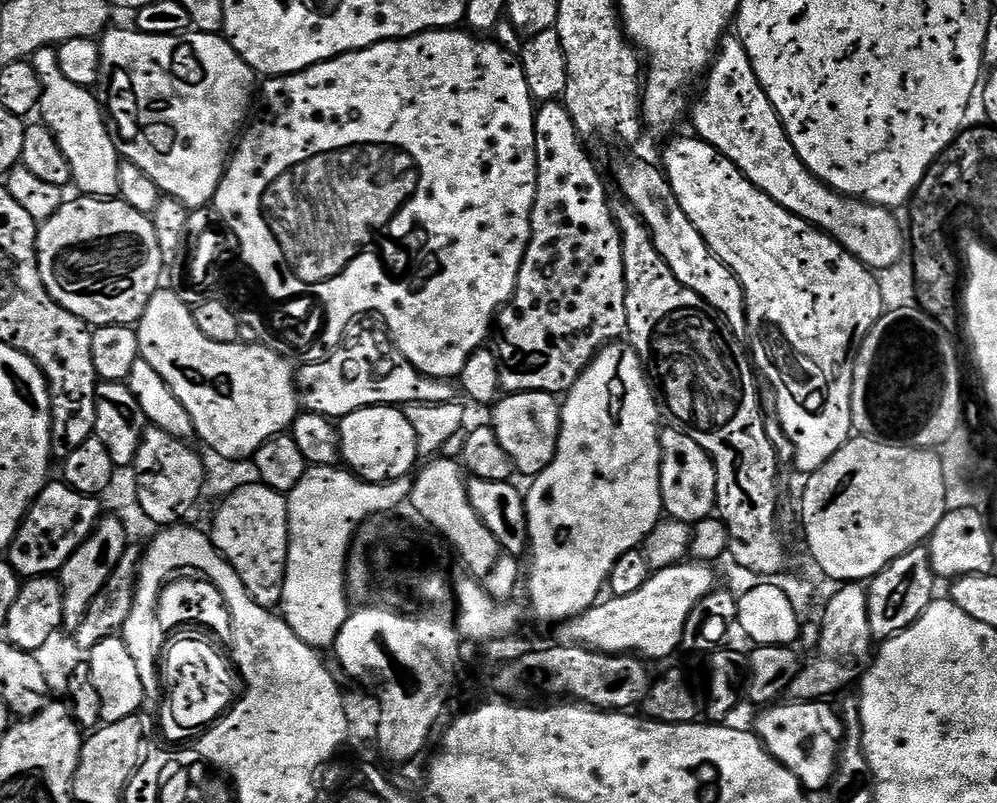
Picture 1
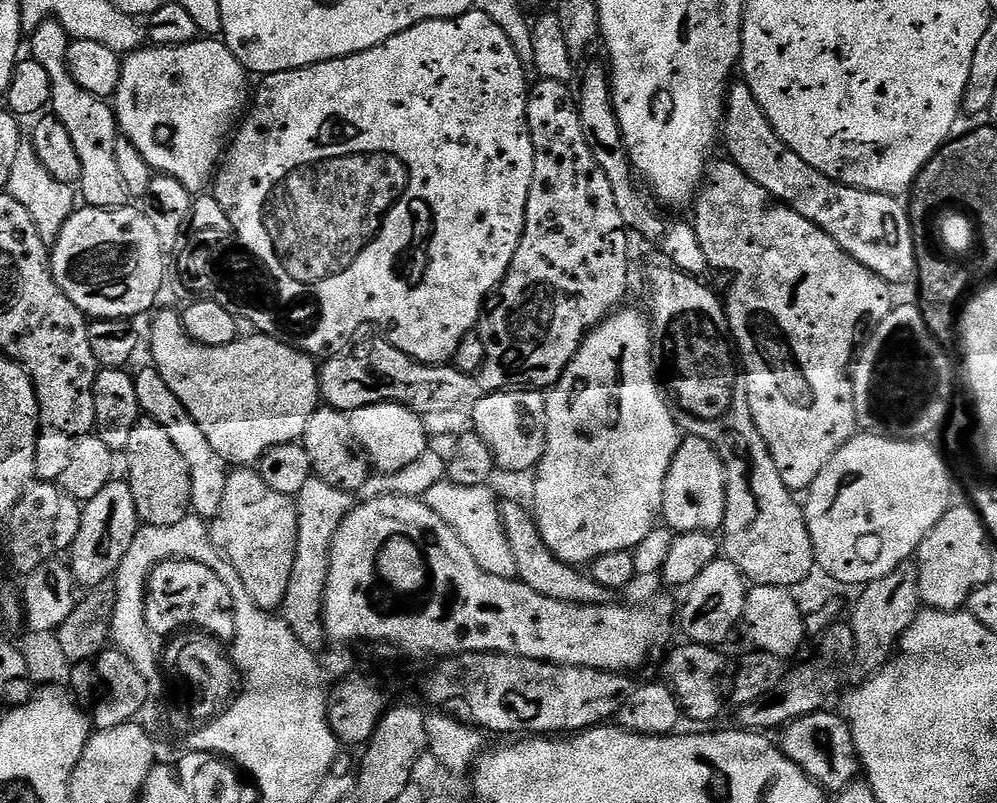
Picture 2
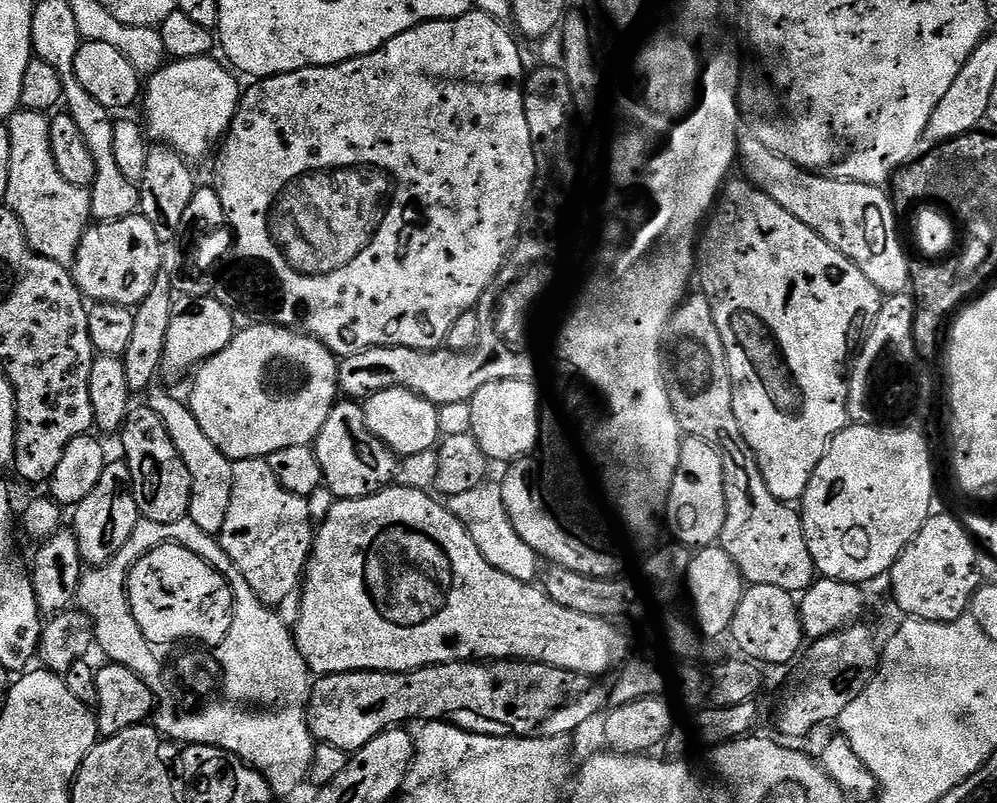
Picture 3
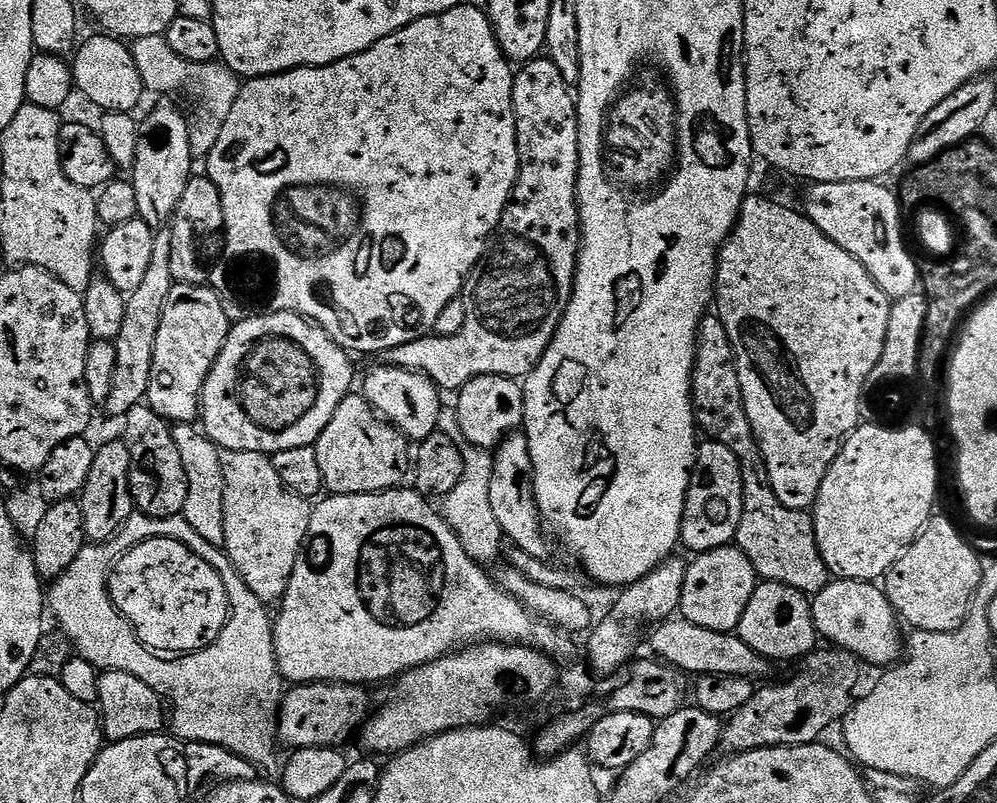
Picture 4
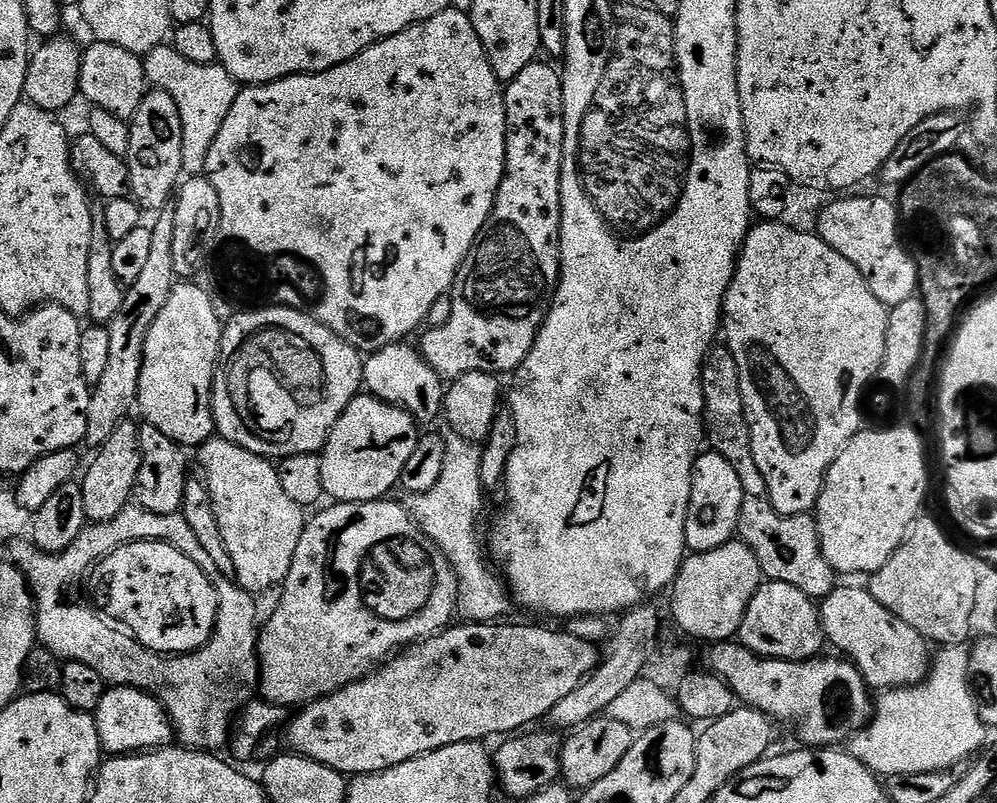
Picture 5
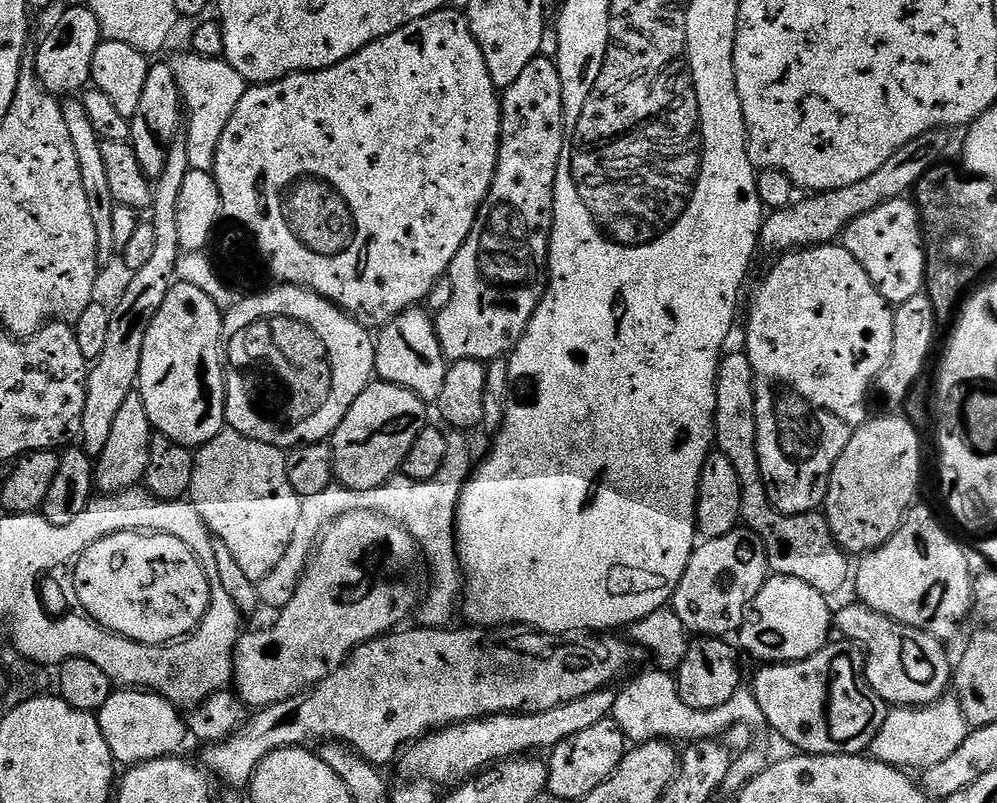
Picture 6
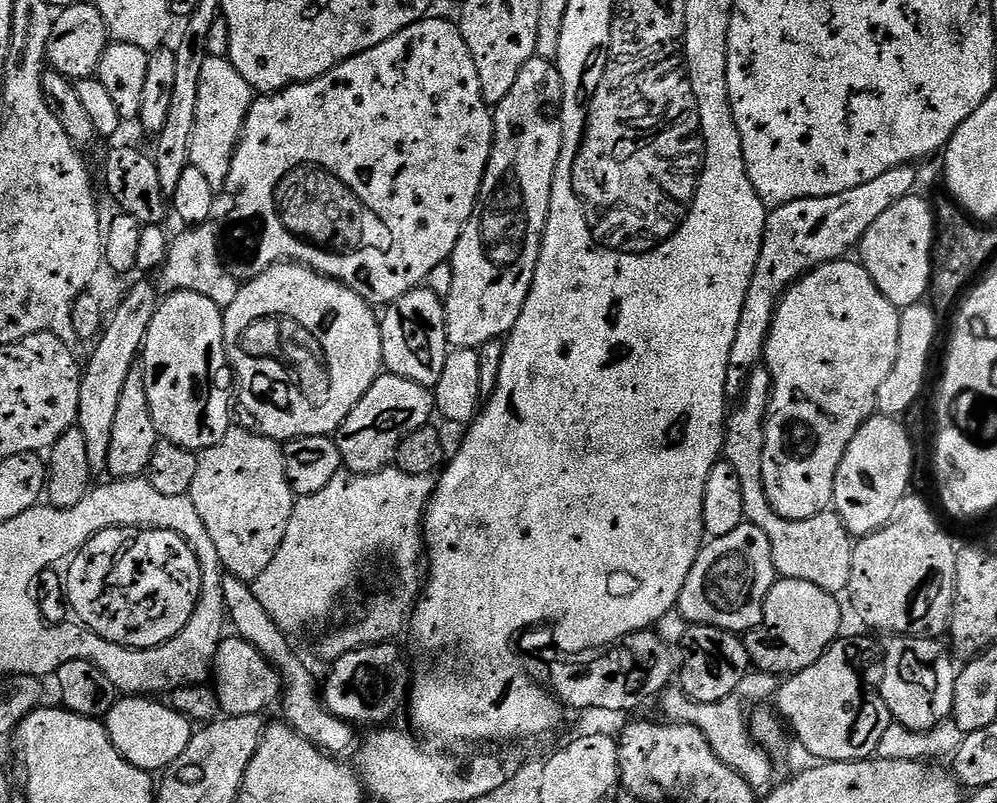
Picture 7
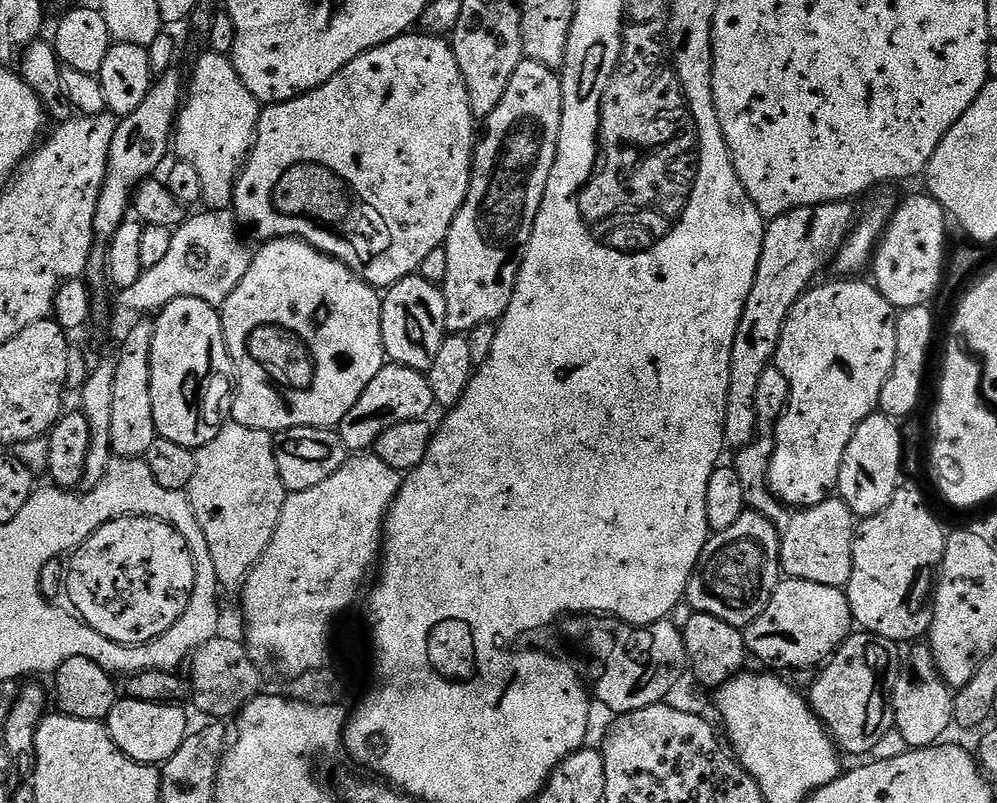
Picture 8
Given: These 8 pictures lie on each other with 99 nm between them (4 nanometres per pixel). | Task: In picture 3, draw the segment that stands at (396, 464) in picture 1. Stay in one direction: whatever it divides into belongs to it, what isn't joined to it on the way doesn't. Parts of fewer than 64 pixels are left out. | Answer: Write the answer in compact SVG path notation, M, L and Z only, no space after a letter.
M391 388L376 392L362 404L366 426L397 457L422 454L422 450L436 448L441 439L440 409L426 398L405 388Z

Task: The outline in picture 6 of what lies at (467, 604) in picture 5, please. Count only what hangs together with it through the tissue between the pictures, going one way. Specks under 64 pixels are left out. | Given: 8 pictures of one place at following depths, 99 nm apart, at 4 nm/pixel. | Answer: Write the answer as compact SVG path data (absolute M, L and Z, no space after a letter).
M452 430L446 434L446 462L433 480L412 480L408 476L397 474L380 488L358 492L334 482L326 490L322 490L322 494L303 497L300 501L298 526L294 529L294 538L290 538L286 554L282 554L282 562L278 562L278 566L274 566L274 570L270 570L270 574L259 581L261 601L267 606L269 604L273 610L288 605L324 529L342 514L350 514L354 510L370 510L398 521L420 545L423 559L430 569L430 587L426 592L428 612L419 613L421 616L418 624L421 628L445 627L456 604L458 608L458 601L462 596L462 569L460 557L456 554L456 511L460 505L462 490L474 471L472 452L468 449L468 440L464 436L467 435L460 430Z

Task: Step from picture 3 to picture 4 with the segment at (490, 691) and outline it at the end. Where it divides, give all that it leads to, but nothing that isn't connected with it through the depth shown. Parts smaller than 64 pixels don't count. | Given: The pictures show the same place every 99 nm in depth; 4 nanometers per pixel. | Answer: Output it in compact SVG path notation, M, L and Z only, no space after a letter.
M297 684L289 687L277 716L277 741L290 750L344 746L372 715L374 703L367 687L358 684Z

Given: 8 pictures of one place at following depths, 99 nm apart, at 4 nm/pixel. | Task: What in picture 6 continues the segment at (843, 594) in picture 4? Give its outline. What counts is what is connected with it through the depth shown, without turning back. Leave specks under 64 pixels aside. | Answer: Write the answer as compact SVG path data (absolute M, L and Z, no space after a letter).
M851 602L852 604L840 609L835 613L834 624L837 631L847 640L859 644L865 651L864 673L871 688L884 702L893 707L924 707L941 700L945 692L951 687L954 678L954 662L946 650L947 645L932 635L928 635L923 629L910 628L900 624L896 620L886 618L870 610L864 604Z

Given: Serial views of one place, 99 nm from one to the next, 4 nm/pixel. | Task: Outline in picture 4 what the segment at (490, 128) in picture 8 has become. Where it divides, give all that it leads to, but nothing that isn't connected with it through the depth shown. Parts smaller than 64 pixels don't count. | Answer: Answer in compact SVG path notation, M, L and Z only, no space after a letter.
M537 58L527 61L524 68L515 73L512 82L512 105L514 106L514 118L516 119L516 141L518 142L518 158L520 159L520 173L516 179L516 189L512 191L512 200L508 209L502 214L499 229L487 249L486 255L474 271L469 274L464 286L463 295L466 297L468 309L466 310L466 322L457 336L423 336L421 340L415 340L409 344L403 344L390 349L386 354L386 360L393 368L405 368L411 372L421 372L427 380L432 381L437 388L445 393L455 394L459 392L466 382L470 382L479 376L511 376L523 378L538 366L542 354L550 346L552 336L558 330L560 318L564 315L566 306L572 297L572 290L576 283L576 260L580 256L580 208L576 205L576 179L578 178L578 122L576 121L576 101L573 89L564 81L558 66L547 58Z

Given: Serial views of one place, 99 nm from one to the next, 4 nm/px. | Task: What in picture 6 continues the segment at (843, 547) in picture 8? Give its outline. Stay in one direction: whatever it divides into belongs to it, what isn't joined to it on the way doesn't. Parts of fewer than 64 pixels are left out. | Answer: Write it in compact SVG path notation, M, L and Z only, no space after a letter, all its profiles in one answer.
M729 351L721 359L720 369L716 375L716 438L714 444L719 455L730 458L730 462L738 474L740 514L743 523L751 528L754 534L758 534L758 538L764 543L764 549L768 555L768 567L775 575L802 578L802 582L806 582L806 586L814 586L814 590L823 592L829 598L835 597L835 592L842 591L847 580L849 583L849 557L844 549L837 544L836 539L832 537L830 526L823 515L784 516L768 499L768 489L764 487L764 479L760 473L760 459L756 445L756 375L752 373L747 351L739 351L732 353Z

